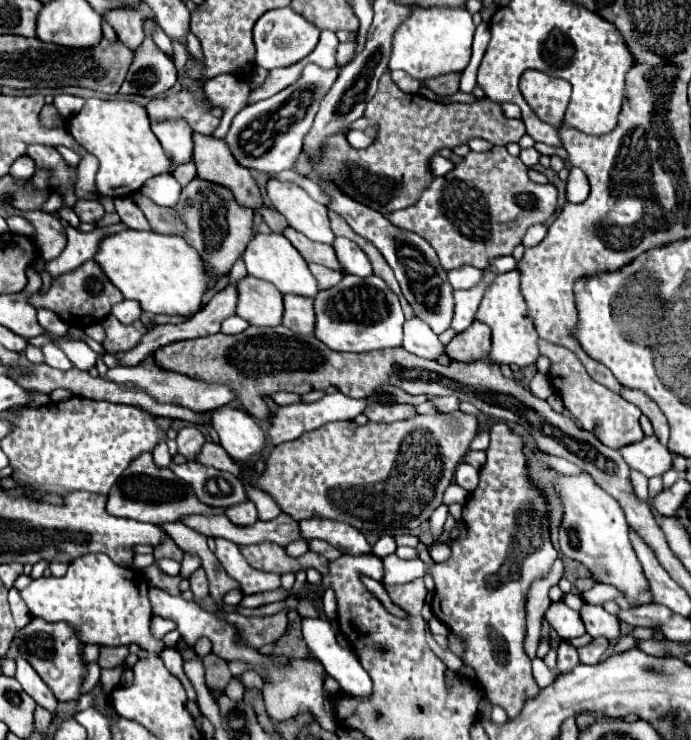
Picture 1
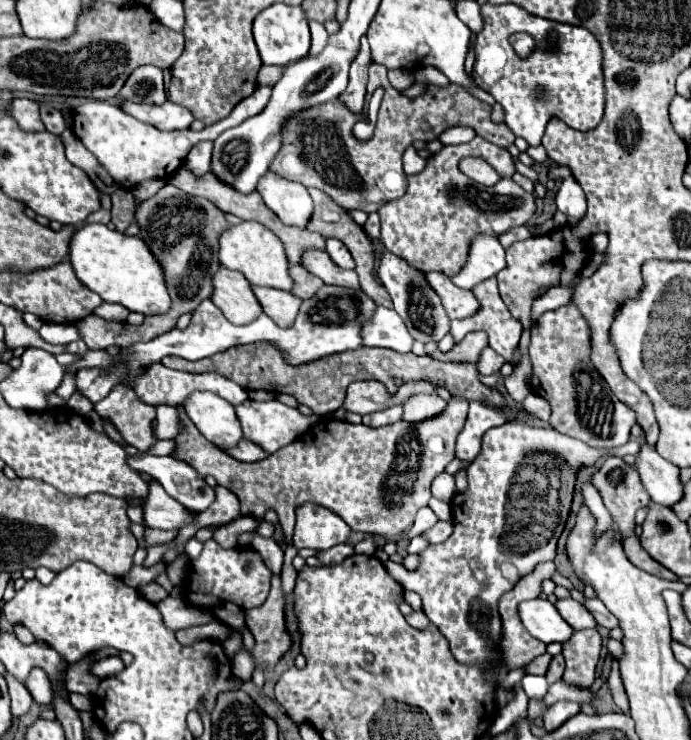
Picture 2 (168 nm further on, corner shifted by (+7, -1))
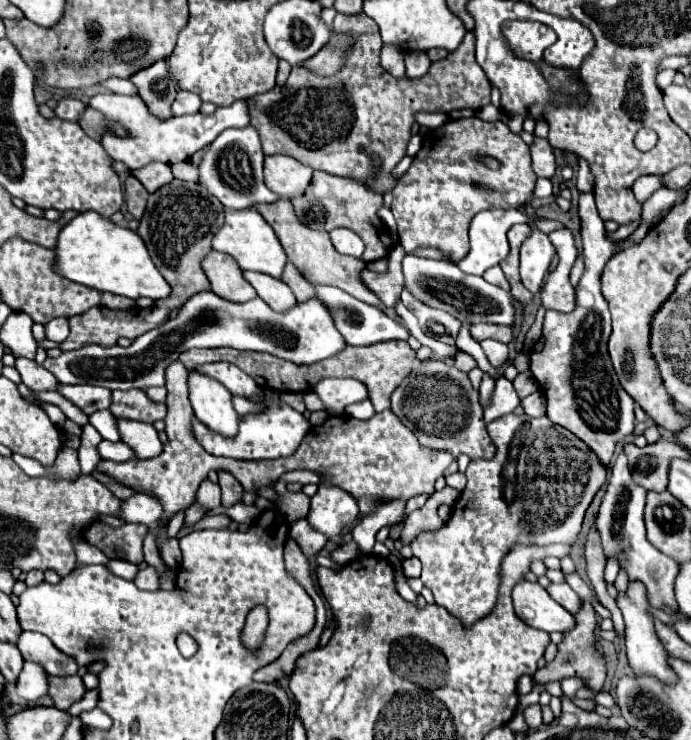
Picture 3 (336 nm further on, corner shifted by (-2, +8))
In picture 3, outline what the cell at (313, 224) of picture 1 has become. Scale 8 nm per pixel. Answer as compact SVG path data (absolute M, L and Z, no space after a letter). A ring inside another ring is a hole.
M266 156L264 162L264 182L280 198L292 200L304 194L310 186L312 168L306 168L290 156Z

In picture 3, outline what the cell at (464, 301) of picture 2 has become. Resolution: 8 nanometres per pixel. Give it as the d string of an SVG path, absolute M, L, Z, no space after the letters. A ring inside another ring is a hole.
M406 254L402 260L402 272L406 286L410 288L410 292L414 292L414 296L418 296L418 300L430 304L432 308L442 308L450 312L458 320L470 320L472 324L488 322L488 324L504 324L504 326L512 326L514 322L512 296L502 292L502 288L488 284L482 276L462 274L454 262L430 260L430 258Z

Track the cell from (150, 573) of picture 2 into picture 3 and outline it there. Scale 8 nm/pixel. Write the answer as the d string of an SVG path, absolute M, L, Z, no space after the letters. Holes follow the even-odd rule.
M110 560L110 562L108 562L108 568L110 568L114 574L122 576L124 580L134 580L134 576L138 574L138 564L132 564L132 562L128 562L128 560Z

